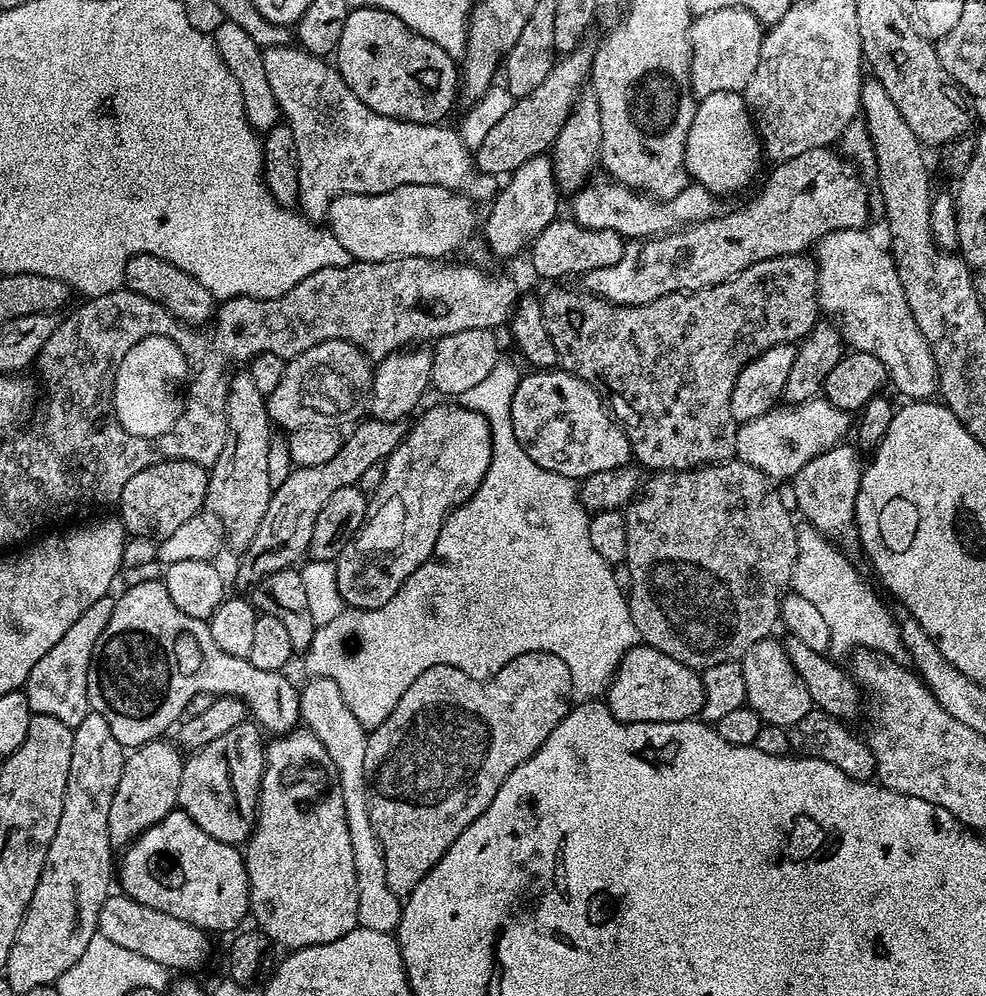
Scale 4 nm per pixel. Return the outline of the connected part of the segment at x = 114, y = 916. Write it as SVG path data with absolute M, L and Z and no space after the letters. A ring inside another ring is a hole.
M123 894L109 895L100 911L99 935L118 942L118 946L126 946L162 967L169 970L175 968L196 968L208 956L212 944L209 933L198 926L186 922L182 918L174 918L174 914L154 910L150 906L140 904Z

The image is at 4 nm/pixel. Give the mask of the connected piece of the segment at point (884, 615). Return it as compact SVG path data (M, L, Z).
M811 526L801 527L797 531L796 545L798 546L798 554L792 567L791 587L799 596L807 598L822 613L822 618L826 618L833 633L840 635L841 632L846 639L860 644L856 646L864 650L875 650L885 654L896 654L896 651L901 651L902 641L897 617L894 618L888 613L887 606L876 597L875 590L856 573L855 566L844 557L847 555L833 541L822 535L817 528Z

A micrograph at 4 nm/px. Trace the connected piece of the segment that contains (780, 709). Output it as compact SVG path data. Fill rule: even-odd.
M769 638L754 642L754 646L746 650L739 665L746 678L746 704L760 715L764 724L789 729L813 711L810 690L806 690L806 682L800 677L794 662L788 657L787 647L781 641L779 644L776 638Z

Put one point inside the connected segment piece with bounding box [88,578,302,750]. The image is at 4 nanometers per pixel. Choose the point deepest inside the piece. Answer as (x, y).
(154, 658)

